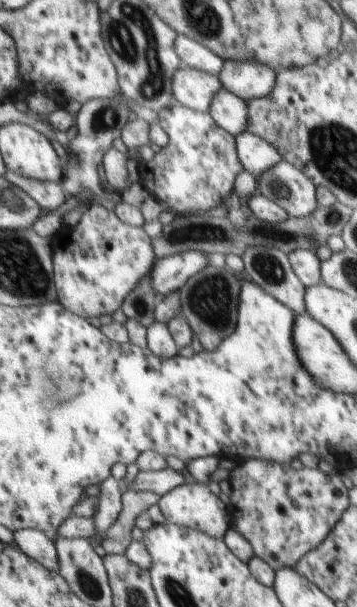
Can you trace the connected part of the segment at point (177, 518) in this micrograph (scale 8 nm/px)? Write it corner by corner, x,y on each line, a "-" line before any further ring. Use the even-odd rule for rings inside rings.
183,483
176,486
163,496
159,505
167,522
204,531
205,534
212,535
216,539
223,539
231,524
231,516
229,516
225,504
204,483

